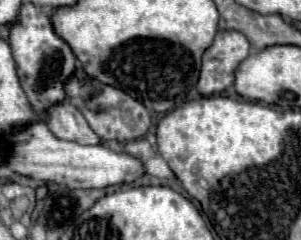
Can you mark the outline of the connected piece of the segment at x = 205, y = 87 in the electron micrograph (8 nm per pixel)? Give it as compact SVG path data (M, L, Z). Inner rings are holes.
M220 30L214 44L202 56L202 72L198 90L202 96L224 92L234 82L234 72L242 60L250 54L250 42L246 36L234 30Z

